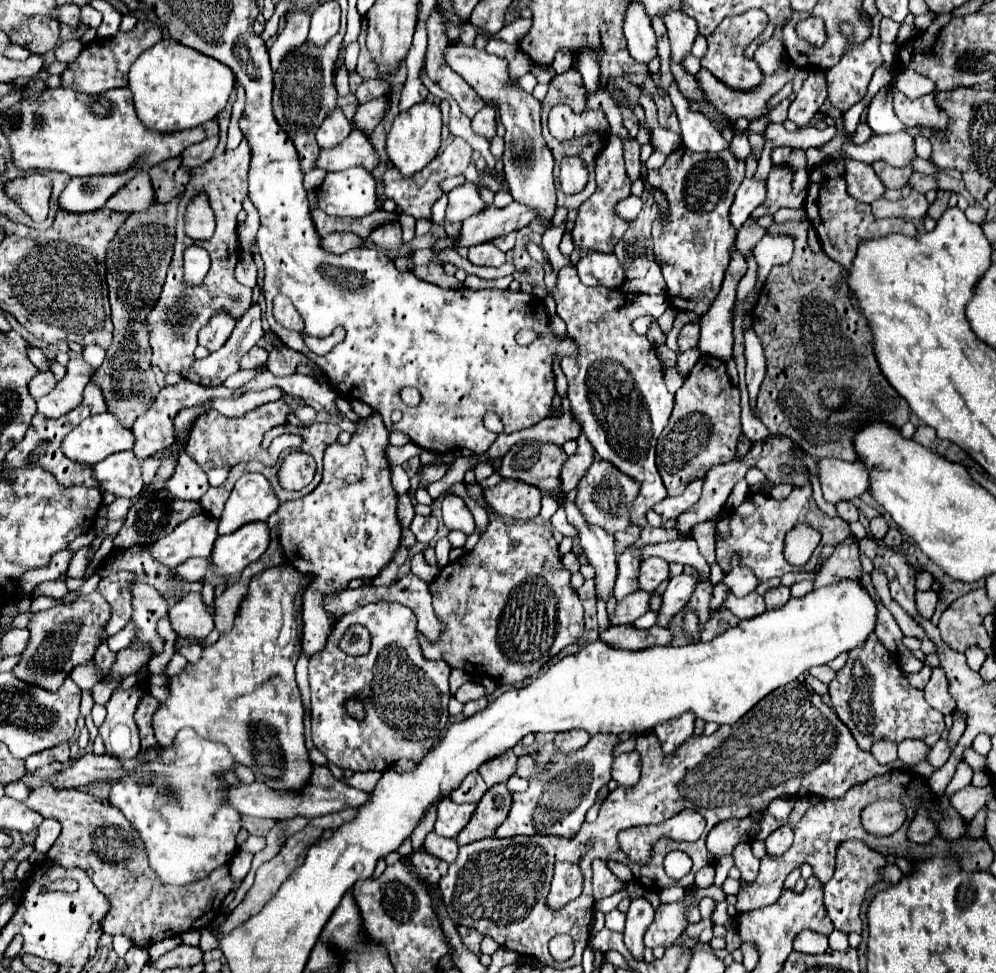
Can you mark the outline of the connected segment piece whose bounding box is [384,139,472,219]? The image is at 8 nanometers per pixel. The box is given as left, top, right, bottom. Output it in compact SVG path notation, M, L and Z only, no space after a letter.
M454 139L446 151L438 153L436 159L432 159L422 171L410 175L410 177L404 177L396 167L390 167L386 173L384 173L384 187L386 187L386 197L394 199L396 205L400 205L402 213L408 213L412 215L414 219L420 219L420 217L430 217L430 207L434 205L434 201L442 195L442 181L448 179L448 177L454 177L454 175L462 175L464 169L468 169L470 165L470 155L472 155L472 147L464 141L464 139Z

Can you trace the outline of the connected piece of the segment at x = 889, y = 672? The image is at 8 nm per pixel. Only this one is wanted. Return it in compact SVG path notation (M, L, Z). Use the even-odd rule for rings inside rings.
M874 633L866 643L850 651L846 665L830 683L830 697L834 711L848 725L862 751L870 751L872 745L882 739L900 743L904 739L924 739L944 731L944 715L928 707L922 691L908 685L894 653L890 653Z

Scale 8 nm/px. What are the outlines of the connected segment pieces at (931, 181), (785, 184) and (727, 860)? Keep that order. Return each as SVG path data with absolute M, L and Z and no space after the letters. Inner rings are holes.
M914 172L908 183L913 191L925 194L930 190L937 190L937 181L932 175Z
M774 165L767 179L766 203L756 208L751 218L759 219L765 215L774 215L778 209L790 207L790 209L798 209L804 203L804 193L802 195L794 195L790 189L790 181L792 181L792 173L784 167L784 165Z
M731 854L724 855L717 860L715 867L716 875L714 885L721 887L728 877L728 871L734 866L734 861Z

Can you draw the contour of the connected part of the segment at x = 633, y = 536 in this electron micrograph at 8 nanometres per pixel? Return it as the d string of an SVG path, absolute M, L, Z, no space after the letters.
M638 525L628 527L628 531L620 531L620 533L616 535L616 543L618 543L618 553L616 553L616 555L620 555L620 551L622 551L624 547L636 543L638 539L640 539L640 527L638 527Z

